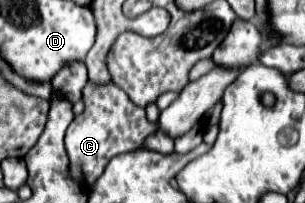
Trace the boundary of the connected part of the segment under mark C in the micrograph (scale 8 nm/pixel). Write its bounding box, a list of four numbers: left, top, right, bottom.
[66,84,158,186]

